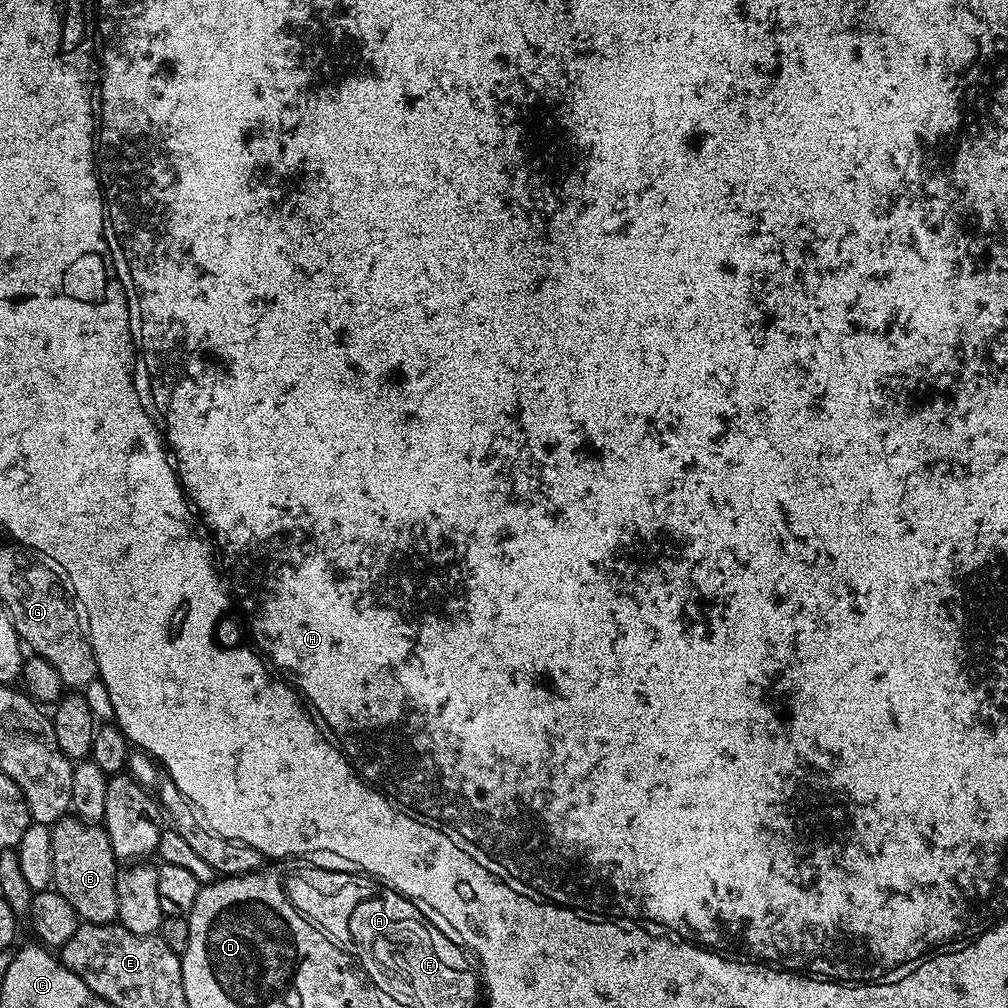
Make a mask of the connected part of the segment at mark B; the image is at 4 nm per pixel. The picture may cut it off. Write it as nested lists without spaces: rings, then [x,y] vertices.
[[[65,815],[51,825],[52,876],[51,883],[77,914],[81,921],[106,924],[117,919],[116,878],[118,861],[112,855],[108,834],[103,827],[87,823],[75,815]]]

